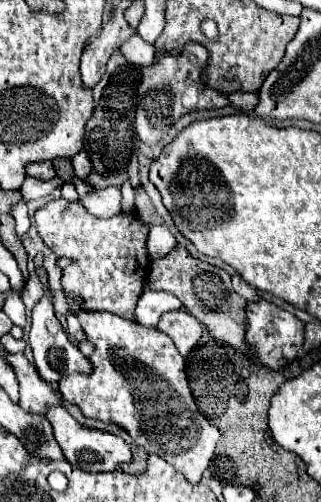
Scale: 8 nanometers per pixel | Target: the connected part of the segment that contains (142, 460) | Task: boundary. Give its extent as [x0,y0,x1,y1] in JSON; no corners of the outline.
[123,446,147,474]

